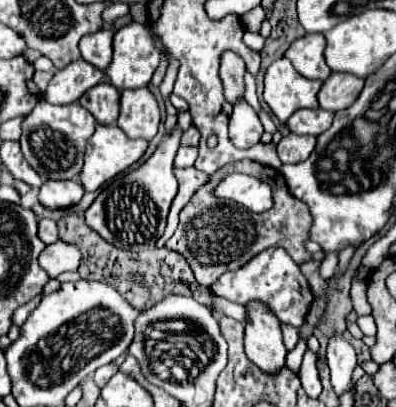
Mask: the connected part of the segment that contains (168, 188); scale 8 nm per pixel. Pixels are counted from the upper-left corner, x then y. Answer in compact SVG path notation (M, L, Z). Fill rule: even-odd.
M182 129L164 133L162 143L156 151L136 169L114 177L106 183L94 203L86 209L86 223L108 243L128 249L128 251L146 251L156 247L156 241L162 237L166 227L166 215L172 199L176 197L178 181L172 173L172 161L180 147Z

